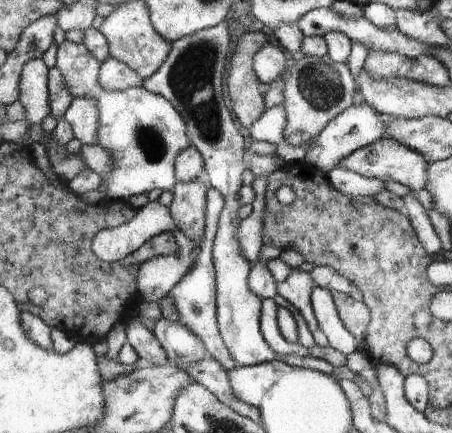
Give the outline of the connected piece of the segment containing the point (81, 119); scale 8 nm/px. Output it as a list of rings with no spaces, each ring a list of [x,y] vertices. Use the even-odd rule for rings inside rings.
[[[76,97],[63,118],[71,124],[74,137],[82,144],[87,146],[100,144],[100,111],[98,101],[94,97]]]

